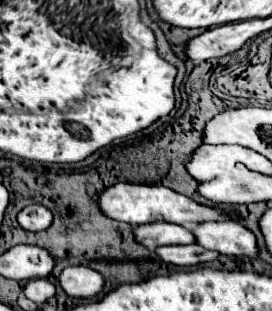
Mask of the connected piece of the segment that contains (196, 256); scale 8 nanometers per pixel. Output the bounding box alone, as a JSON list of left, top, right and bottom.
[153,244,219,266]

